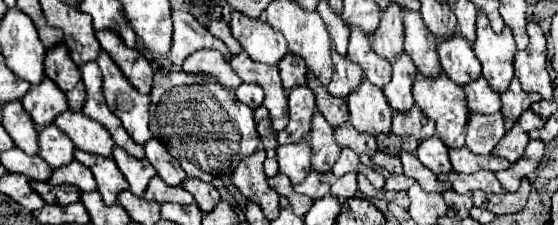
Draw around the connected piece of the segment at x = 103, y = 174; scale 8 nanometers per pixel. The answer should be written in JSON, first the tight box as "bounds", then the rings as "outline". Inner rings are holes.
{"bounds":[75,151,127,205],"outline":[[[75,151],[75,159],[89,167],[95,175],[95,181],[99,185],[99,193],[105,201],[105,205],[115,205],[119,191],[127,191],[127,181],[123,179],[123,173],[115,165],[111,157],[101,157],[101,155],[91,155],[85,151]]]}

